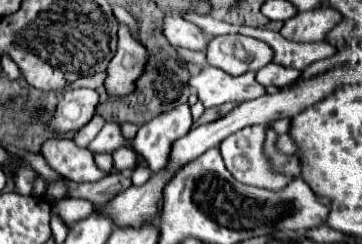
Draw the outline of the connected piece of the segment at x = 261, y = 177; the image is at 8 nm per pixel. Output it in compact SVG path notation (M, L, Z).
M251 125L251 127L245 127L241 131L235 131L233 135L229 135L229 139L225 139L221 143L219 149L221 149L221 155L223 155L227 171L239 183L245 183L245 185L251 185L251 187L269 189L269 191L281 191L281 189L287 187L287 183L293 181L293 177L273 171L271 161L265 155L265 127L261 127L261 125Z

